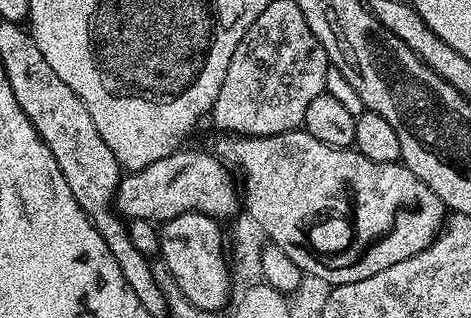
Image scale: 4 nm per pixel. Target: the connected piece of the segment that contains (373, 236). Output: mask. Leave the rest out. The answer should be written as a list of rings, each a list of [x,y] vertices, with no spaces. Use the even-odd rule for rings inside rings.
[[[302,128],[281,132],[280,134],[270,134],[269,136],[257,136],[256,138],[238,134],[219,136],[219,139],[215,142],[215,147],[213,147],[213,153],[219,161],[225,163],[229,168],[234,168],[237,174],[237,169],[239,169],[242,209],[244,211],[247,209],[248,216],[271,237],[268,238],[270,245],[281,248],[281,252],[285,252],[285,256],[289,256],[289,260],[293,260],[293,264],[297,264],[297,268],[302,270],[304,275],[311,277],[312,274],[317,281],[327,282],[328,287],[340,286],[341,284],[357,284],[357,280],[366,280],[368,276],[377,276],[377,272],[382,272],[385,268],[390,268],[401,260],[409,260],[417,252],[429,248],[431,241],[439,235],[439,231],[445,225],[443,201],[421,180],[417,180],[417,176],[413,176],[413,172],[409,172],[409,168],[403,165],[402,161],[378,162],[377,160],[369,160],[369,156],[361,156],[358,150],[354,148],[342,150],[336,146],[321,144],[321,140],[309,136],[307,131]],[[335,218],[339,221],[339,226],[343,230],[335,230]]]

